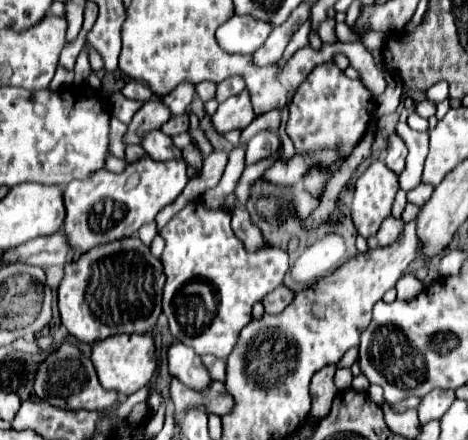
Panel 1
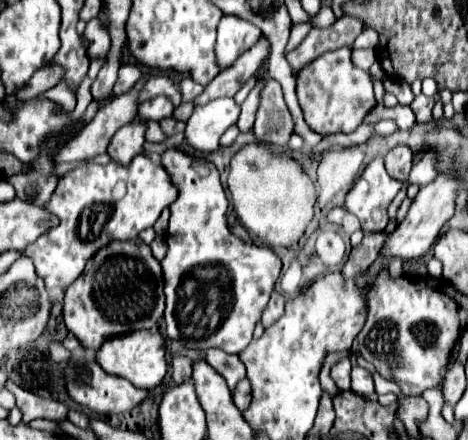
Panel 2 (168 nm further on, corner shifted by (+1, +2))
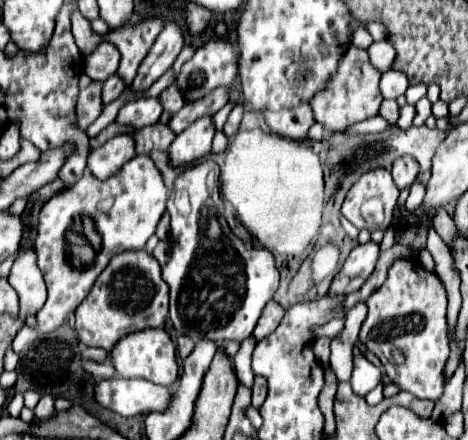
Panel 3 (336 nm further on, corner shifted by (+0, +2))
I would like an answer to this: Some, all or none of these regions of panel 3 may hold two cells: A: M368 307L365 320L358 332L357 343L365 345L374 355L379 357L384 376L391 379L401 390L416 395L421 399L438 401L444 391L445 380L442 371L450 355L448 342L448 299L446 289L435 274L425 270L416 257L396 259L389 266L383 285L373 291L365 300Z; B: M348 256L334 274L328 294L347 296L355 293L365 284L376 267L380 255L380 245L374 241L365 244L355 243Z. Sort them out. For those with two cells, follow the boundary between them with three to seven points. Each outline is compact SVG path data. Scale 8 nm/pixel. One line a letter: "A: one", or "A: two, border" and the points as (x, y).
A: one
B: one

